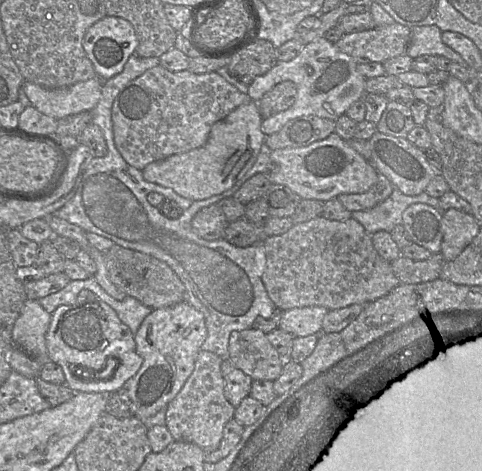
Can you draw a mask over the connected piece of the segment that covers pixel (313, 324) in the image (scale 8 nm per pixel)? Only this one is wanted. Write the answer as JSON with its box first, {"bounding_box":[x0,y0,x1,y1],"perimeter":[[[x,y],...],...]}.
{"bounding_box":[278,306,328,337],"perimeter":[[[321,306],[298,307],[283,311],[278,328],[295,337],[320,334],[323,318],[328,311]]]}

